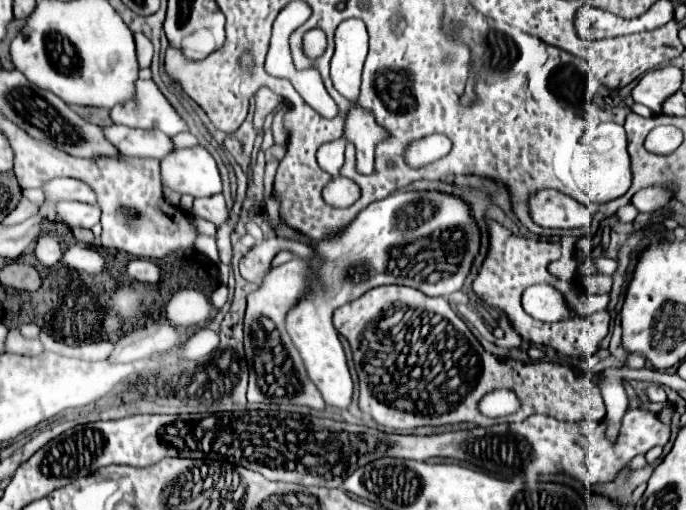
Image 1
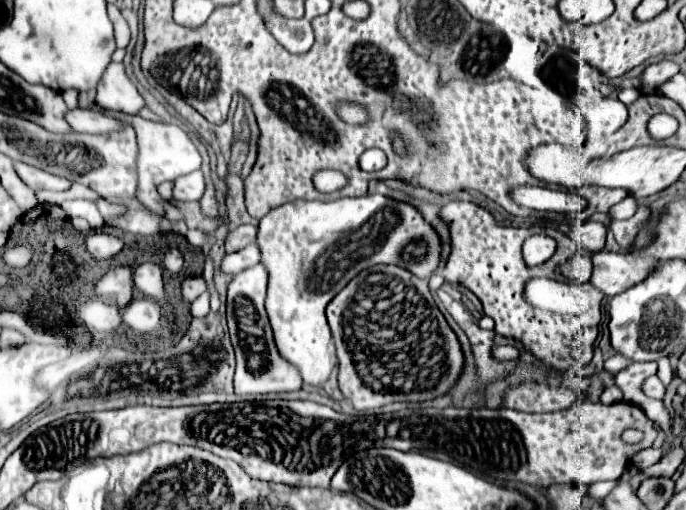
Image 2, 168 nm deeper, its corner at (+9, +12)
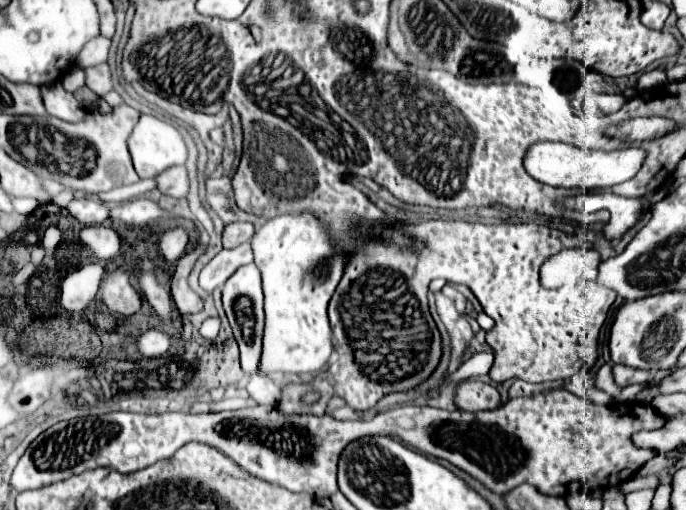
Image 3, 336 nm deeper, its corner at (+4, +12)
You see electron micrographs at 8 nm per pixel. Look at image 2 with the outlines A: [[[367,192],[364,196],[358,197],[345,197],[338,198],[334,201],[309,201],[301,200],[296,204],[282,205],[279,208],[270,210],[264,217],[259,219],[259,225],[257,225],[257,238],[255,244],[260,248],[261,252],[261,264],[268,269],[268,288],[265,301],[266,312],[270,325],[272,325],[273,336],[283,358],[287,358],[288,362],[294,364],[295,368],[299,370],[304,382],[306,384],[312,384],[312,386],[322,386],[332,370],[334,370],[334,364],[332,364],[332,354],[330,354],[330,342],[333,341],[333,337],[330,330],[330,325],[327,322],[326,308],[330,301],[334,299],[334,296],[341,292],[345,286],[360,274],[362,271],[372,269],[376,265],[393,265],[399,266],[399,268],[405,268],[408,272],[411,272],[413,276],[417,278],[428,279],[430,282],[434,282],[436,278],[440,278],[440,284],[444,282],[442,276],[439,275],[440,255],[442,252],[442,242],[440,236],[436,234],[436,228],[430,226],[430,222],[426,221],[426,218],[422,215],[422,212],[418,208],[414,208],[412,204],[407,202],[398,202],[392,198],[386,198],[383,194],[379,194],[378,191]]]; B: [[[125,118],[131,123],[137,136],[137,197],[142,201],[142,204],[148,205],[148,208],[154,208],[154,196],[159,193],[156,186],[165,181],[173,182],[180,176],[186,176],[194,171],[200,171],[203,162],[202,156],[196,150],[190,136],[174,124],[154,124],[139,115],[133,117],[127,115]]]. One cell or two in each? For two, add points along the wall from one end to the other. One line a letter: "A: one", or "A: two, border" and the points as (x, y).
A: one
B: one

